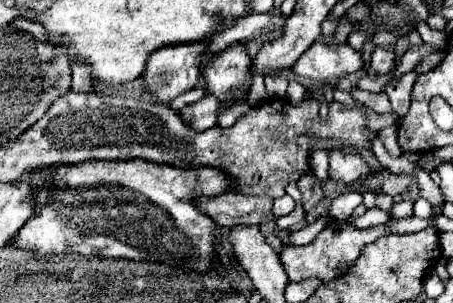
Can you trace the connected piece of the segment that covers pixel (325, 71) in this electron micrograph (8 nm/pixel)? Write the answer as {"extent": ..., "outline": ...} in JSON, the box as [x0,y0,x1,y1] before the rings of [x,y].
{"extent":[292,40,362,84],"outline":[[[318,40],[298,58],[292,72],[322,84],[334,84],[336,80],[362,68],[362,52],[350,48],[348,44],[332,44],[326,40]]]}

